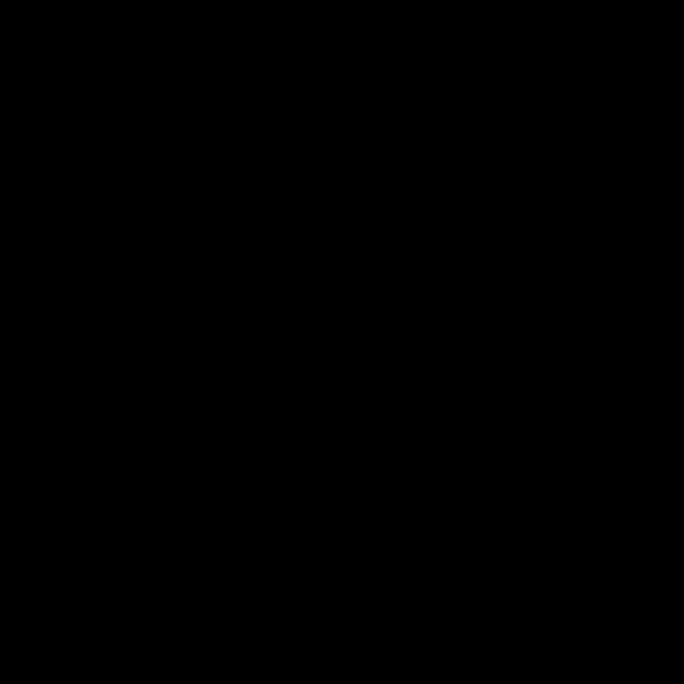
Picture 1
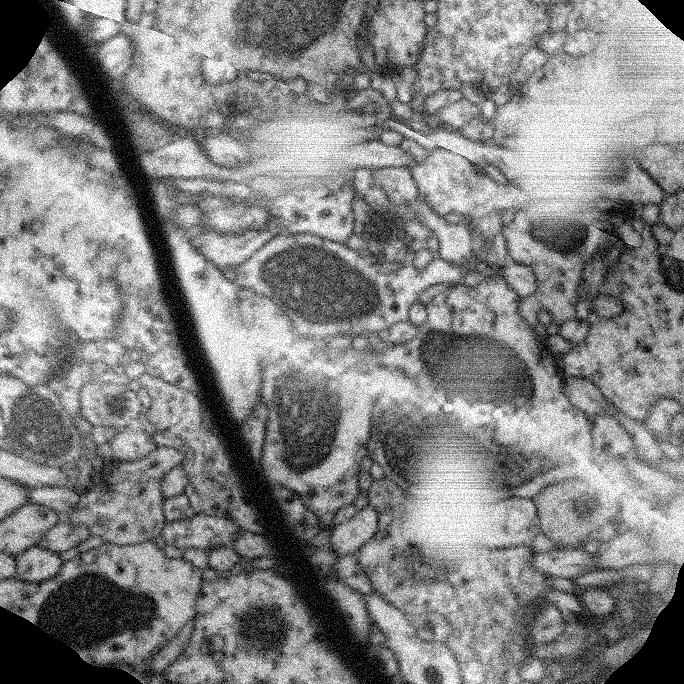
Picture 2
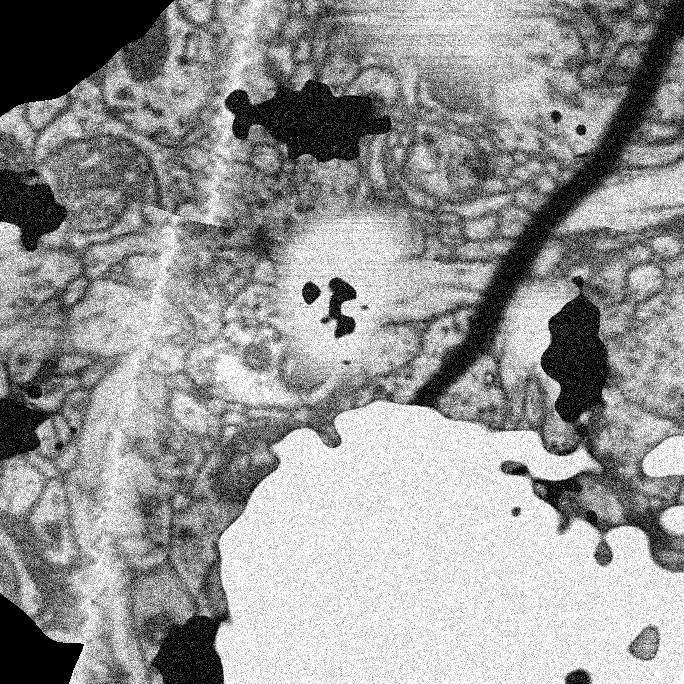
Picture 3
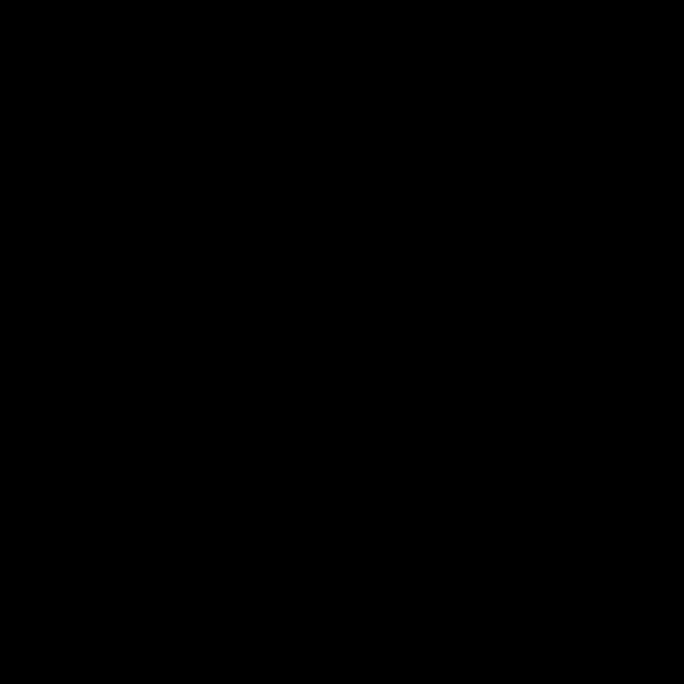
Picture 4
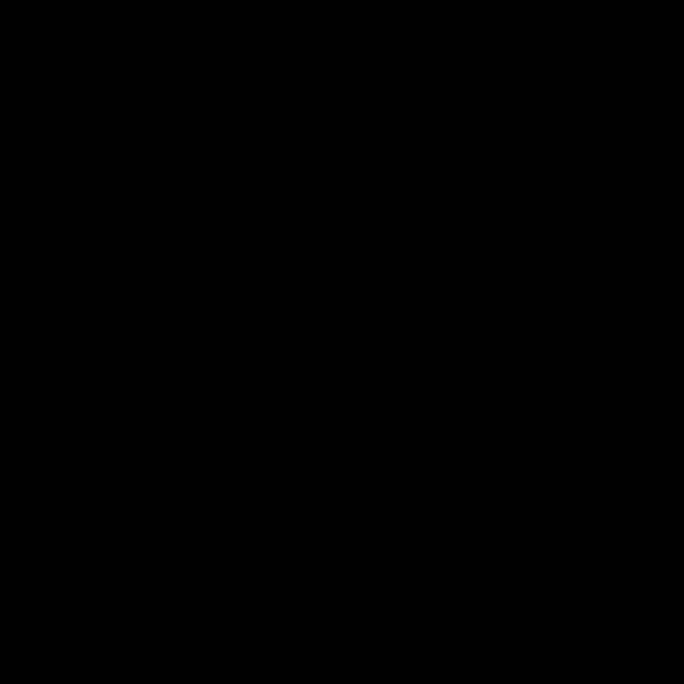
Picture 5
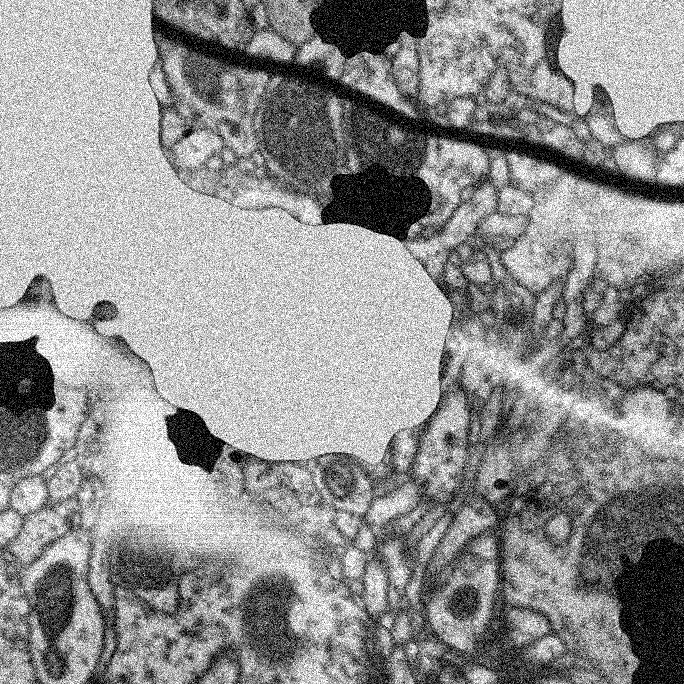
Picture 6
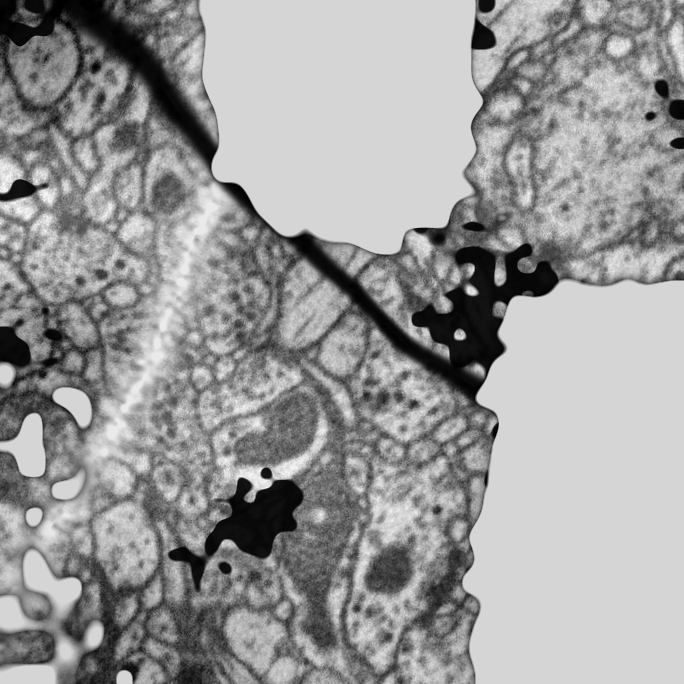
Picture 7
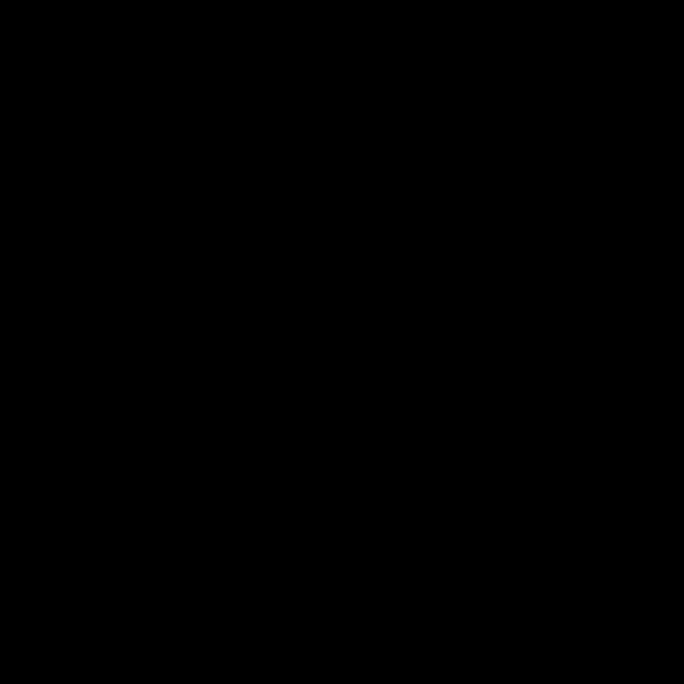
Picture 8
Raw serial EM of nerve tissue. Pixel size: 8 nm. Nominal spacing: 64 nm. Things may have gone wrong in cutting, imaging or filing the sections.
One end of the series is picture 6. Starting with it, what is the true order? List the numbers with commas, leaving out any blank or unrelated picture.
6, 2, 7, 3

